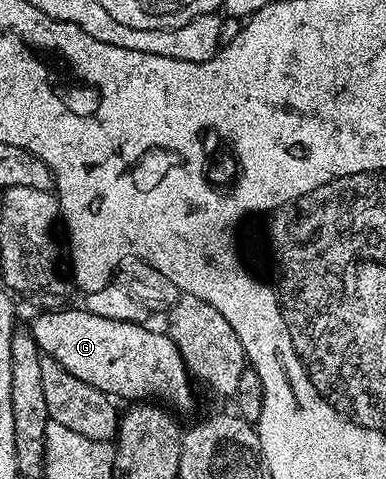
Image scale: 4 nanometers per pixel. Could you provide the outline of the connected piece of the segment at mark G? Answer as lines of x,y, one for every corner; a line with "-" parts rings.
59,309
56,313
43,313
29,325
31,334
39,344
40,353
52,359
69,375
77,375
81,383
97,387
97,391
106,393
112,399
135,397
131,399
154,399
166,403
172,410
187,409
191,405
192,378
187,372
181,351
166,333
155,329
146,329
135,321
114,321
111,317
102,317
99,313
90,313
87,309

